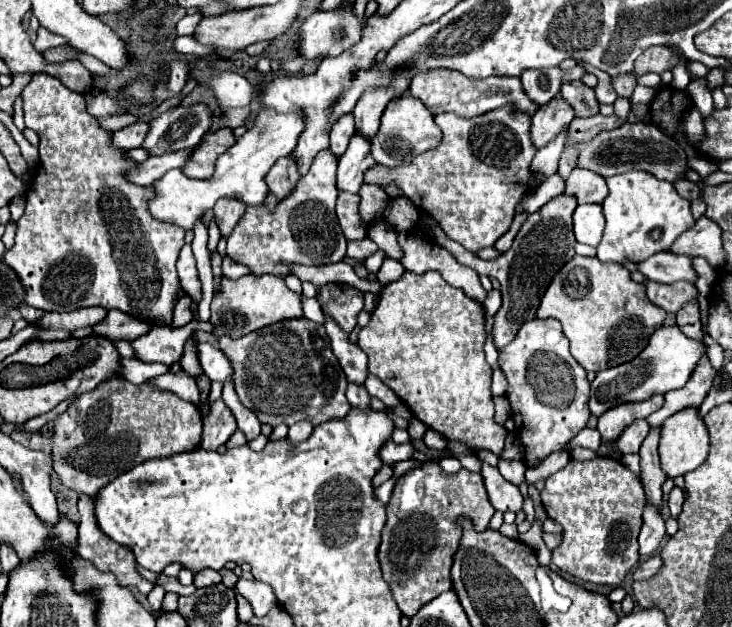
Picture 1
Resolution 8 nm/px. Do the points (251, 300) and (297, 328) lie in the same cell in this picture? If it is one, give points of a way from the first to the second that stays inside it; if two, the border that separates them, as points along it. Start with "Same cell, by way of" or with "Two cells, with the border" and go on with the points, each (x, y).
Two cells, with the border (217, 343), (224, 336), (238, 339), (273, 323), (303, 316)

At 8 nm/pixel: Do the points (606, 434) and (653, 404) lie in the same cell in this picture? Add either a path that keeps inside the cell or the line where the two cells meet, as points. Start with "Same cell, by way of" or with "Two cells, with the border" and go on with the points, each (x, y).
Same cell, by way of (627, 411)

